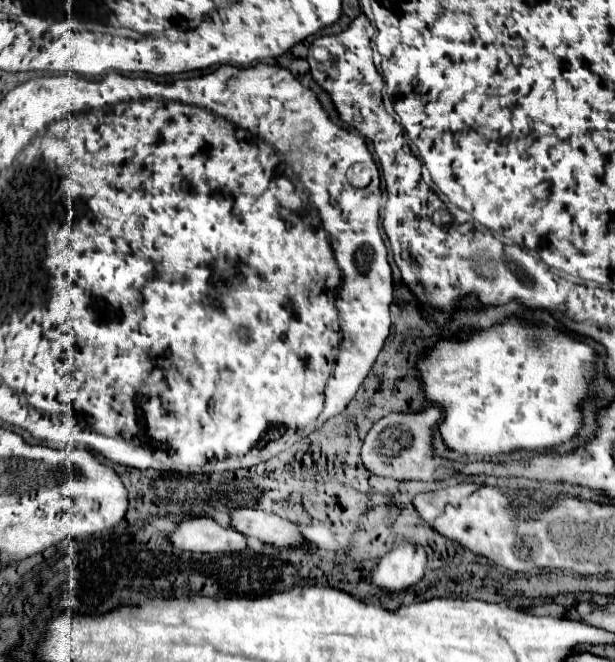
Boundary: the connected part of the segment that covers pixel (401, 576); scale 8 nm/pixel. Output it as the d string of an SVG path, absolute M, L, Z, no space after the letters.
M399 542L373 570L373 584L385 590L405 590L423 578L427 552L413 542Z

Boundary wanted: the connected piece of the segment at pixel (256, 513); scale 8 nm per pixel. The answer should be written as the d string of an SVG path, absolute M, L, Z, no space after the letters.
M233 508L229 510L229 518L231 518L231 528L239 530L245 536L259 538L263 545L273 544L281 548L305 542L303 534L297 530L293 522L283 520L275 514L265 514L263 510Z

